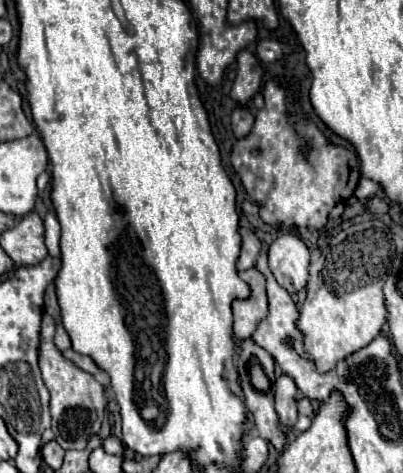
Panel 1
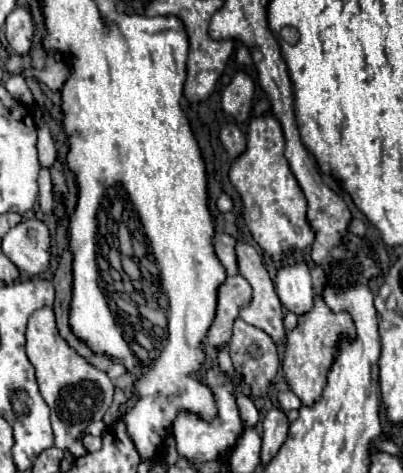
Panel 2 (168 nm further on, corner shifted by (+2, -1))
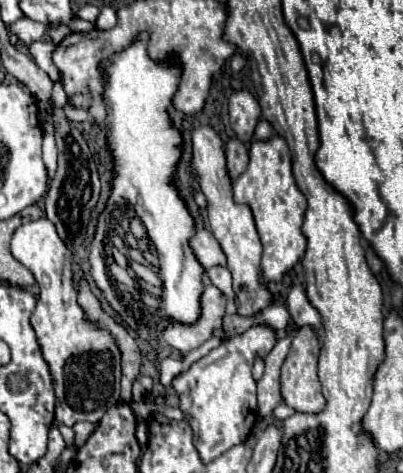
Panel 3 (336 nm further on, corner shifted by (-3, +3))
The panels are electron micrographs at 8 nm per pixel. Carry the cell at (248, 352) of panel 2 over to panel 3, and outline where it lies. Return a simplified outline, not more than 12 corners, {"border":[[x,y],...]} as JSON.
{"border":[[226,266],[210,268],[212,284],[228,300],[226,312],[236,314],[232,276]]}

